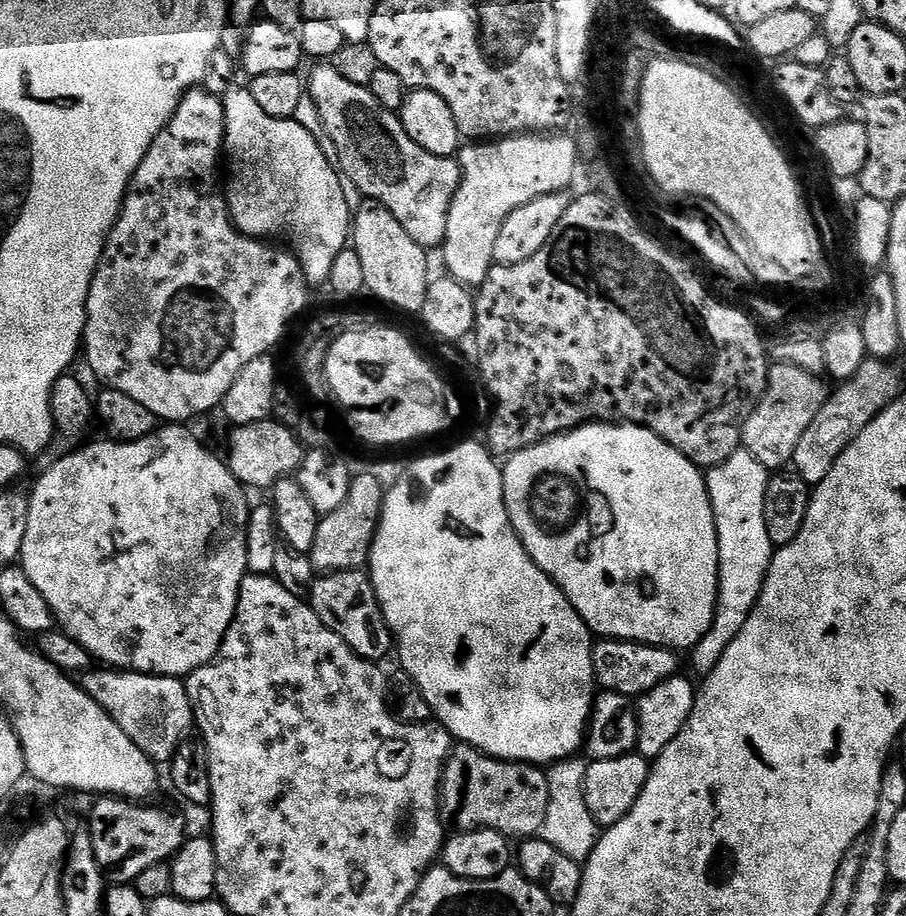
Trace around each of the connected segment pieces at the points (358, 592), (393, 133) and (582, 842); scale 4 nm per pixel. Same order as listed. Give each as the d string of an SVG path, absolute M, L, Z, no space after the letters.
M363 571L329 572L317 575L312 584L310 603L314 614L330 631L343 638L353 652L364 660L381 662L394 652L394 637L380 610L380 599L372 588L372 581Z
M324 62L316 66L312 77L307 77L306 92L322 118L324 136L332 139L332 144L336 147L334 160L343 179L351 187L353 184L357 188L353 189L361 197L377 200L382 206L386 206L386 210L390 210L390 214L394 214L394 218L402 222L402 230L406 230L406 234L410 234L410 238L414 238L414 242L418 242L424 249L432 250L435 244L436 247L443 245L450 202L460 185L459 163L447 156L435 156L422 150L422 146L415 144L410 134L406 134L397 113L387 112L368 87L346 82L346 78L342 78L342 74L338 74L331 63Z
M580 756L568 757L547 769L550 786L550 806L546 822L540 831L541 839L562 850L567 857L581 864L587 860L600 837L600 825L590 814L585 800L584 782L589 763Z

